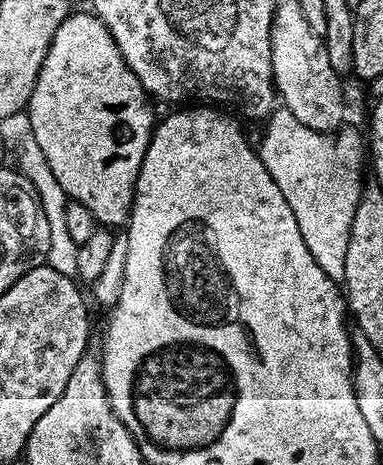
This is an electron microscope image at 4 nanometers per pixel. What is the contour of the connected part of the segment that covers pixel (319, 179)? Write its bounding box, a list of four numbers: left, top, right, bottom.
[257,107,364,240]

